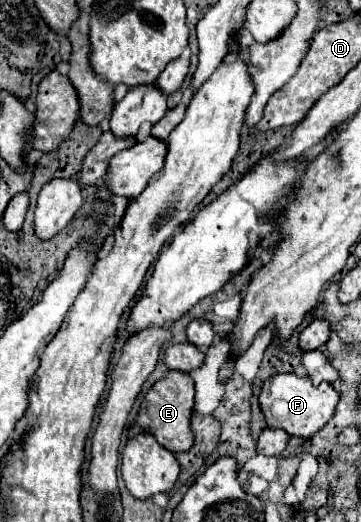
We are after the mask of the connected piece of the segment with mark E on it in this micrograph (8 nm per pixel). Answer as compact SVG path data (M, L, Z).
M168 371L164 379L156 381L144 401L140 403L140 413L136 421L130 425L128 435L150 431L160 445L164 445L168 451L188 451L192 447L192 431L190 431L190 419L192 419L192 405L194 405L194 381L188 373L182 371Z

